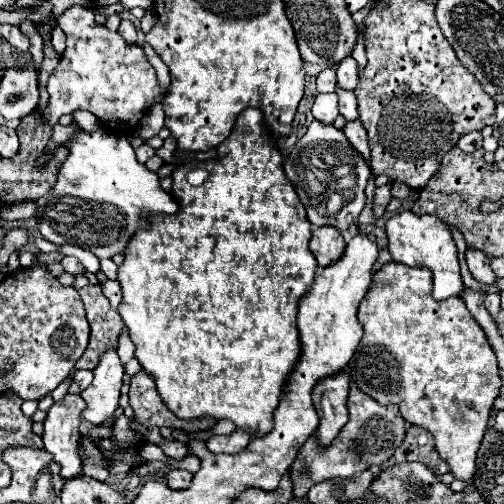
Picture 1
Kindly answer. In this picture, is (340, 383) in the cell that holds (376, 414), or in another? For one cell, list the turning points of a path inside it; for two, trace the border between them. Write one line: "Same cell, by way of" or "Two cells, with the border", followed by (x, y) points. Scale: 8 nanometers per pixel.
Two cells, with the border (328, 445), (333, 443), (338, 433), (343, 429), (343, 426), (349, 421), (347, 402), (348, 393), (352, 385)

